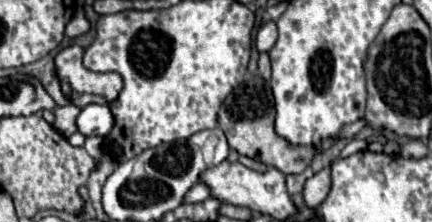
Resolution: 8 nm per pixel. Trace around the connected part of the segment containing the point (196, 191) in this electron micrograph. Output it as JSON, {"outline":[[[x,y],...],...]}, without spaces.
{"outline":[[[204,183],[194,185],[194,189],[190,189],[190,193],[186,195],[186,203],[200,203],[206,201],[210,197],[210,189]]]}

